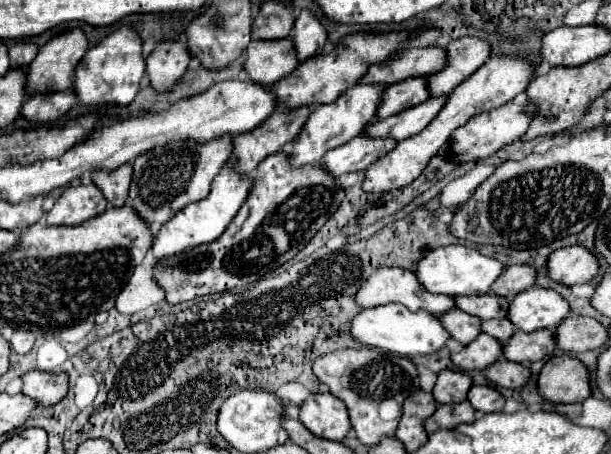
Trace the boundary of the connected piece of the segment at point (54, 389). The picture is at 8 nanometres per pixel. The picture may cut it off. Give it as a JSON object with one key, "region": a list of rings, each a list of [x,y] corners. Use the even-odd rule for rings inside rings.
{"region":[[[29,371],[23,375],[23,393],[41,403],[41,407],[49,407],[59,403],[69,391],[69,375],[67,373],[47,373],[47,371]]]}

